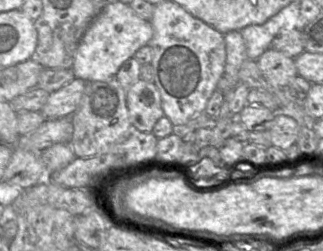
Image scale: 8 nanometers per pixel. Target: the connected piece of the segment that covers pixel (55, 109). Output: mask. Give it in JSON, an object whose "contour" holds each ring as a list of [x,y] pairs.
{"contour":[[[75,77],[70,83],[50,93],[41,113],[46,119],[71,117],[80,104],[87,83]]]}

